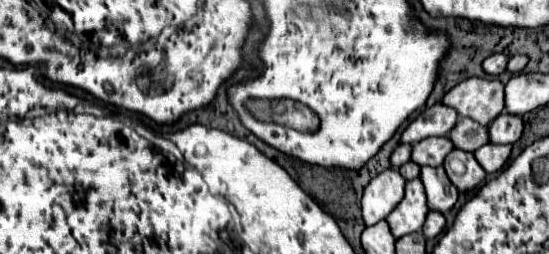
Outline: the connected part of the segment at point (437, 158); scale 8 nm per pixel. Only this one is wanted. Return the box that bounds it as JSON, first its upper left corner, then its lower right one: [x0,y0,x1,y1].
[412,136,454,166]

